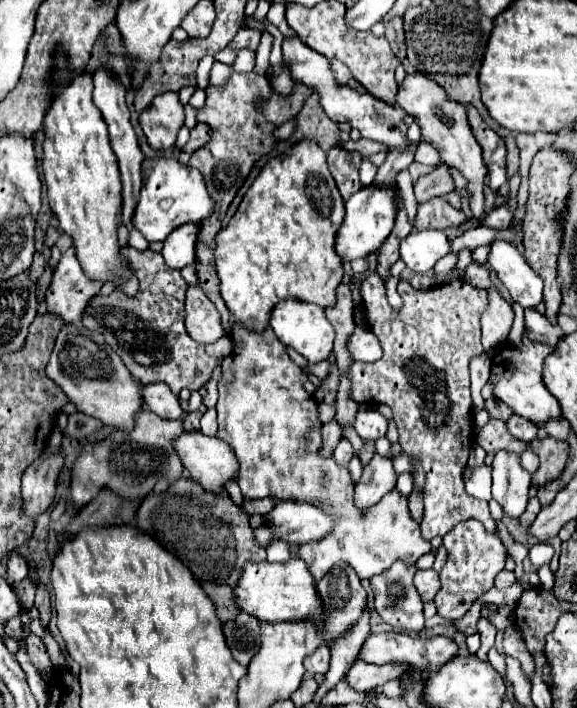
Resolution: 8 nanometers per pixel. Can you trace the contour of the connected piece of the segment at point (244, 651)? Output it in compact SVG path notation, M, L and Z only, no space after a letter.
M238 613L234 621L224 623L224 635L234 659L248 665L258 653L258 619L246 613Z

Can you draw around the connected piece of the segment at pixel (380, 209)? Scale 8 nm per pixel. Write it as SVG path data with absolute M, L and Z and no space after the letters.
M370 185L362 187L358 193L354 193L346 201L346 215L336 235L336 253L344 257L346 261L354 261L358 257L366 257L370 253L376 253L384 239L390 235L396 215L396 203L394 203L394 189L388 189L384 185Z

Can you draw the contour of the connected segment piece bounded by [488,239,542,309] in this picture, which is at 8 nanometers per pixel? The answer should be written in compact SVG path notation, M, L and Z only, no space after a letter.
M504 239L490 243L488 265L520 307L536 307L542 301L542 279L530 269L522 253Z

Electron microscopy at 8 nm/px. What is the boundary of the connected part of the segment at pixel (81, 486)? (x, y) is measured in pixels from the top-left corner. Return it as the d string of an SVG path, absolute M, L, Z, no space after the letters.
M140 411L136 417L136 425L130 435L112 433L106 441L96 445L86 445L82 455L76 459L72 469L72 487L70 499L76 507L84 507L94 499L100 487L110 487L130 499L144 497L152 491L158 479L166 477L168 483L176 483L184 475L184 465L178 459L172 443L178 435L184 433L183 419L162 419L152 411Z

